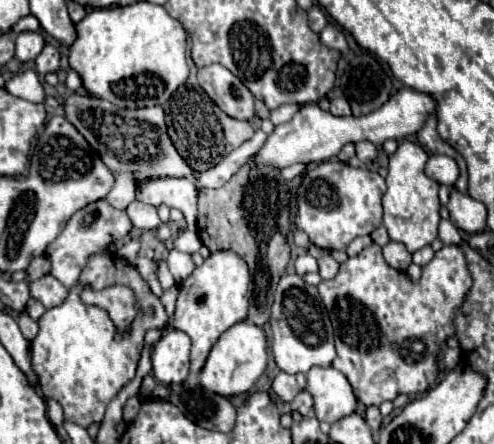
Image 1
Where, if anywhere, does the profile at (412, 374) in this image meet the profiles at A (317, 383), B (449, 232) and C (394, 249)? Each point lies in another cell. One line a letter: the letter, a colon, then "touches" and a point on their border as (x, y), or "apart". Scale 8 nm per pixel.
A: touches (347, 380)
B: touches (451, 244)
C: touches (389, 264)

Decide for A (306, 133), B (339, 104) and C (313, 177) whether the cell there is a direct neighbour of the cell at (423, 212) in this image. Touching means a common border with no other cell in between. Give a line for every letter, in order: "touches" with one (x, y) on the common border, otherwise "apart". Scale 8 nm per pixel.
A: touches (405, 138)
B: apart
C: touches (381, 202)

